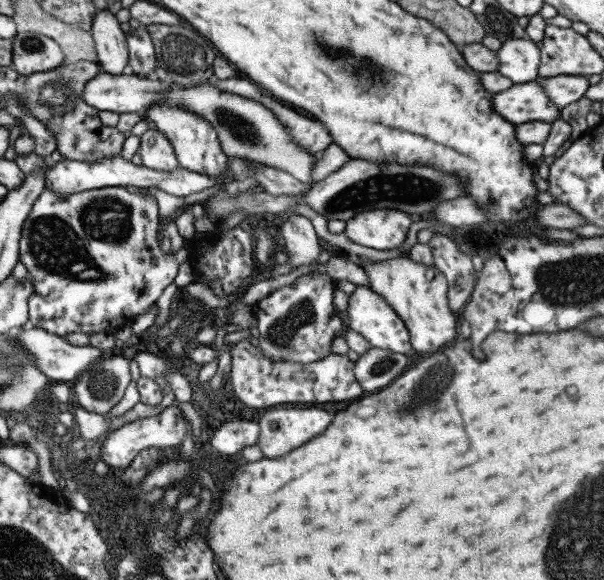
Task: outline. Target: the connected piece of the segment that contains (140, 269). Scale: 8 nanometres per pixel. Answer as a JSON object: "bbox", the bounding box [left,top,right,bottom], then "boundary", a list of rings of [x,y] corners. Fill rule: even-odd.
{"bbox":[19,186,182,336],"boundary":[[[123,186],[100,187],[77,193],[68,193],[67,195],[61,195],[56,191],[52,191],[52,189],[45,188],[35,200],[31,214],[26,220],[26,224],[23,224],[21,239],[19,240],[19,261],[27,267],[28,275],[32,279],[32,283],[34,283],[34,292],[31,292],[31,297],[28,299],[28,319],[31,320],[31,323],[35,324],[37,328],[58,336],[73,332],[92,334],[100,331],[120,335],[122,330],[131,328],[135,317],[147,313],[149,308],[155,305],[163,289],[174,282],[181,264],[180,256],[182,255],[165,254],[159,247],[161,240],[159,222],[157,199],[149,194],[142,196],[141,194],[130,193]]]}

